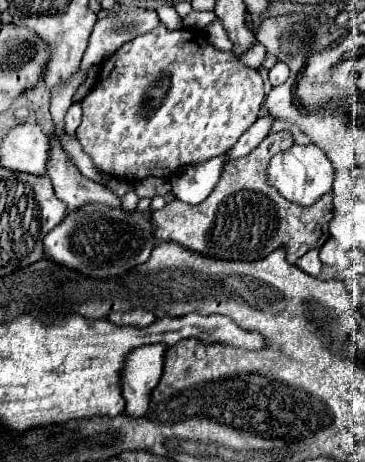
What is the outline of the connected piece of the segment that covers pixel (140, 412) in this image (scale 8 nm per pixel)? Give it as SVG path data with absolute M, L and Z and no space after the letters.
M146 345L130 353L126 359L126 373L122 381L122 393L126 397L124 415L144 417L151 399L152 389L158 385L164 369L164 345Z

